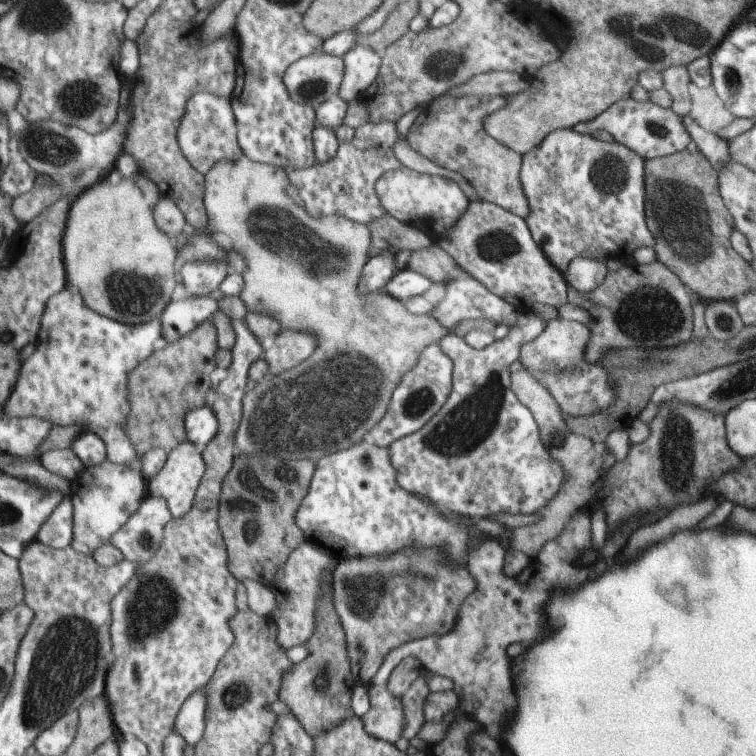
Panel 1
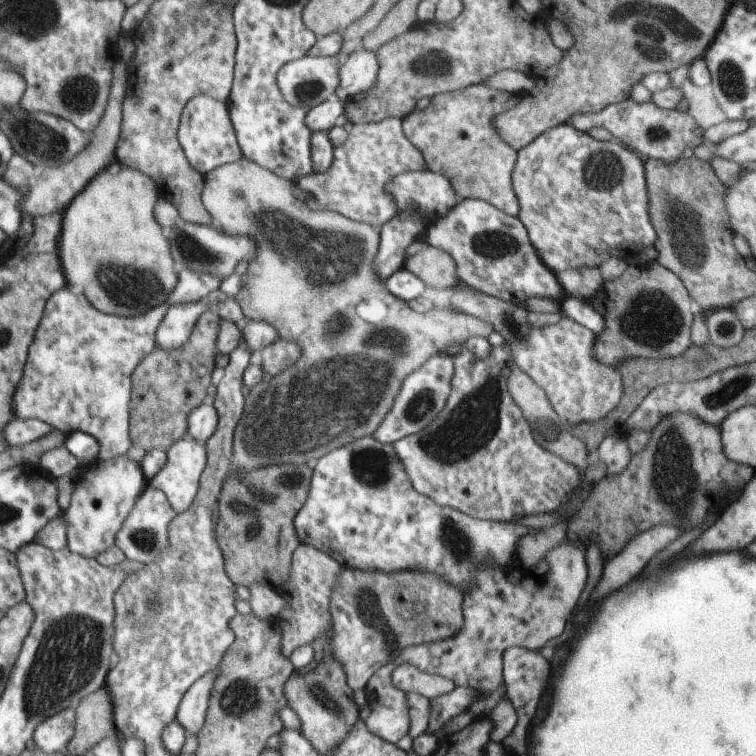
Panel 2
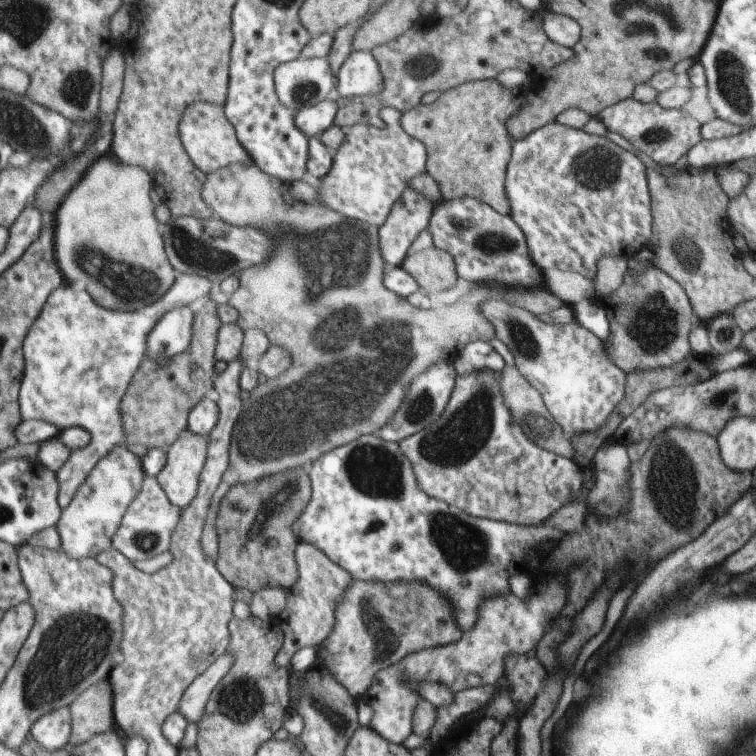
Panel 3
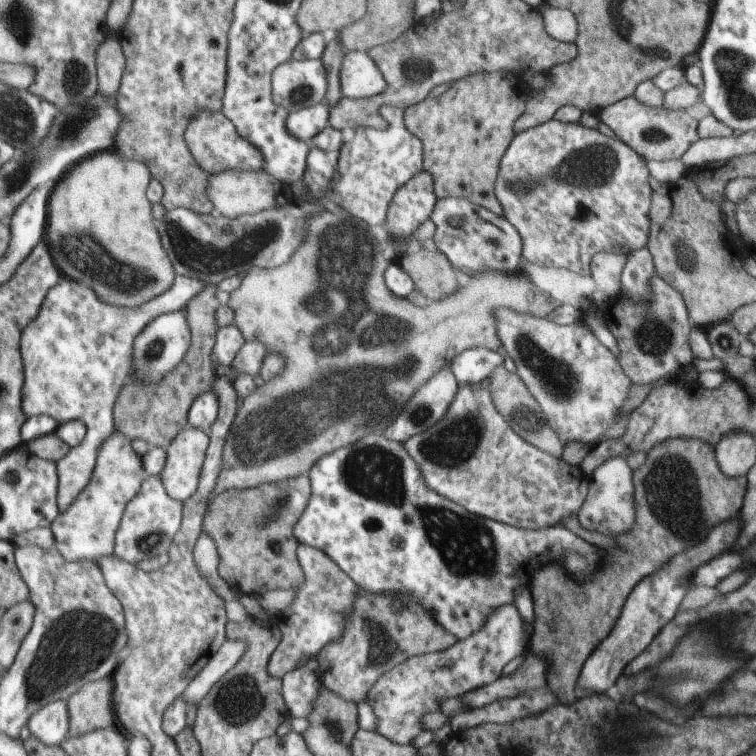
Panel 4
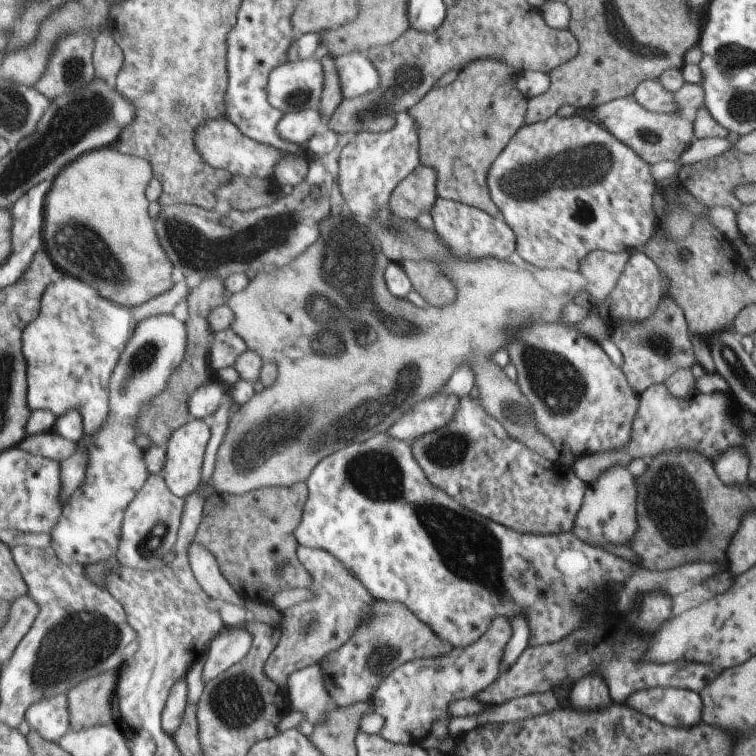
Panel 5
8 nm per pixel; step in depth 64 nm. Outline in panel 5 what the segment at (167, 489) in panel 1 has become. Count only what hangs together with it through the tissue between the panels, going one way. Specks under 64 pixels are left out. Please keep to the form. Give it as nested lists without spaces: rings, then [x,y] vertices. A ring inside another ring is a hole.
[[[193,420],[191,424],[179,428],[179,432],[175,432],[175,436],[171,438],[171,442],[167,446],[167,466],[163,470],[163,480],[167,480],[167,488],[177,498],[187,500],[189,496],[195,494],[197,484],[199,484],[201,458],[203,458],[203,450],[205,450],[207,438],[209,438],[209,428],[201,420]]]

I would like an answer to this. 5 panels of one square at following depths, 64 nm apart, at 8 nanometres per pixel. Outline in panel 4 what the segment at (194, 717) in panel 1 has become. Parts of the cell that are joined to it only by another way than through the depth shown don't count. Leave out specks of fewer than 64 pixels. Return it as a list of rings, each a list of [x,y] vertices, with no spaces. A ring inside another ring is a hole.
[[[227,640],[223,648],[219,648],[219,652],[211,656],[207,668],[203,668],[199,676],[195,676],[195,680],[191,682],[191,688],[187,688],[187,692],[183,694],[183,702],[197,710],[199,702],[207,698],[207,692],[215,688],[215,684],[219,684],[219,680],[223,680],[223,676],[227,676],[227,672],[235,668],[235,664],[239,664],[239,660],[243,658],[243,652],[245,652],[245,646],[241,642]]]

